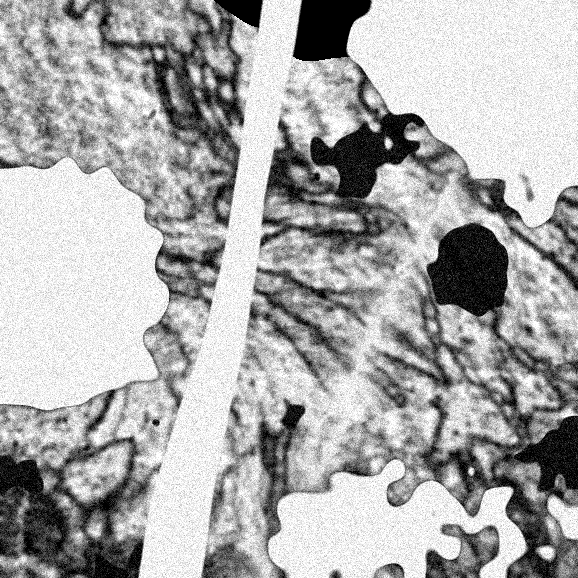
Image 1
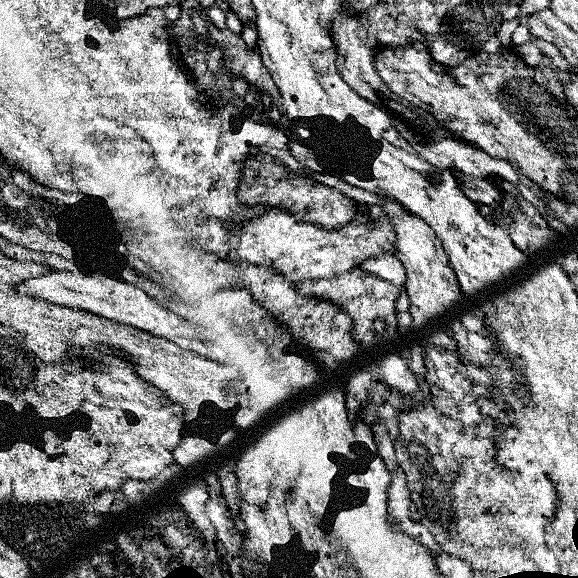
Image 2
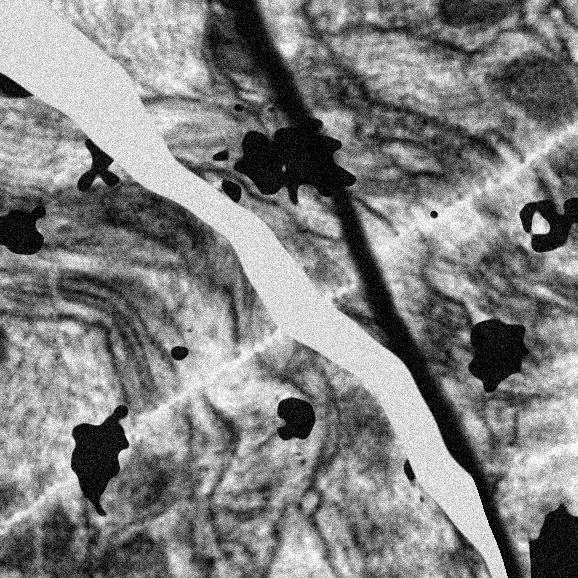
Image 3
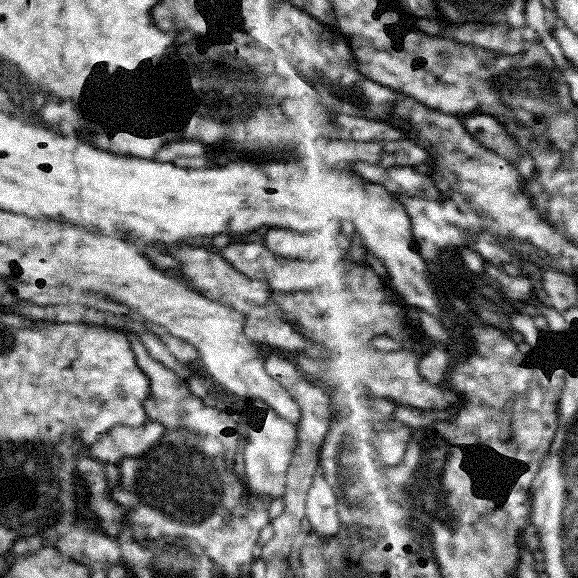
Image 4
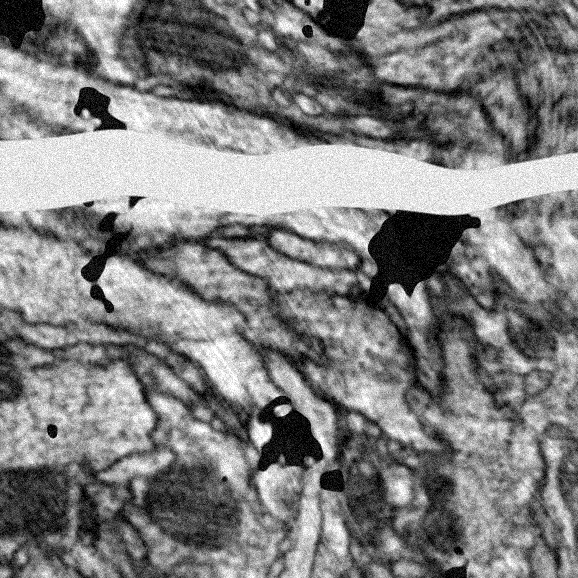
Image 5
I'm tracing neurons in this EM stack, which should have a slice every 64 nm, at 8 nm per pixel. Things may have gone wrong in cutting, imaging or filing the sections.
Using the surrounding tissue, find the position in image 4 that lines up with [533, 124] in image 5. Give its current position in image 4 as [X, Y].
[516, 148]

